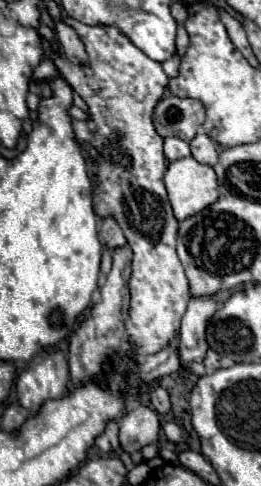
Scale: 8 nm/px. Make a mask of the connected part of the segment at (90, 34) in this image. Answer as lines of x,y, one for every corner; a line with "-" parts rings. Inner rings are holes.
64,16
64,22
76,30
88,54
86,64
80,66
74,66
68,58
60,58
54,64
88,104
88,120
72,120
72,130
86,160
90,160
88,148
98,150
98,164
90,168
90,176
98,180
92,192
92,206
100,218
112,216
120,224
132,250
132,274
128,282
130,320
126,322
128,342
136,354
156,354
178,336
180,318
190,300
188,278
176,254
178,220
174,218
164,188
164,172
168,166
162,152
164,140
152,124
154,106
164,94
168,76
164,76
160,62
140,52
118,28
86,26
70,16
-
110,142
116,142
118,150
128,156
128,168
110,160
106,152
106,144

